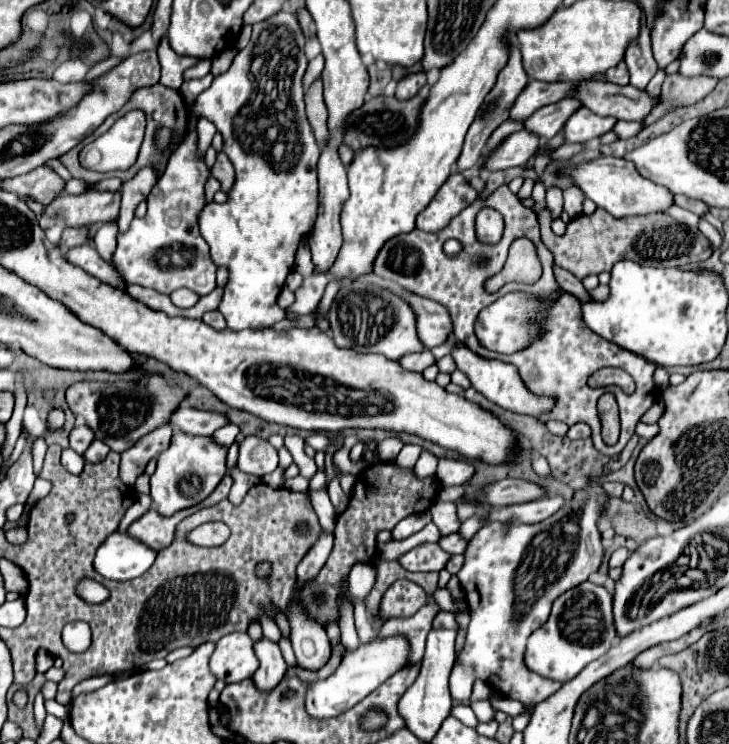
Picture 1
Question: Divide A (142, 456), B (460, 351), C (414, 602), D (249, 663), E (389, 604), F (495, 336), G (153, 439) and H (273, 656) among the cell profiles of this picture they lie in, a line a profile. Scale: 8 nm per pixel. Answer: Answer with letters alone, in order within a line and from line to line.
A G
B
C E
D
F
H

